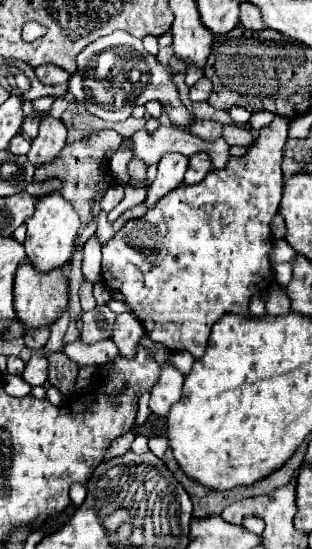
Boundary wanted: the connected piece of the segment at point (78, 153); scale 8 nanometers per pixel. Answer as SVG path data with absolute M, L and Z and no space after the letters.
M102 130L94 136L88 136L88 138L82 138L74 144L66 144L60 152L58 158L54 158L52 162L48 164L42 164L40 168L36 168L36 174L34 174L34 180L46 180L46 178L60 178L64 180L64 188L60 188L60 192L64 194L64 198L76 208L76 212L80 214L80 220L82 224L88 224L92 222L92 214L90 214L90 200L96 192L98 186L104 186L108 188L110 186L110 176L108 176L108 166L106 164L96 164L96 156L100 152L104 152L104 148L118 148L122 144L122 136L116 134L114 130Z

